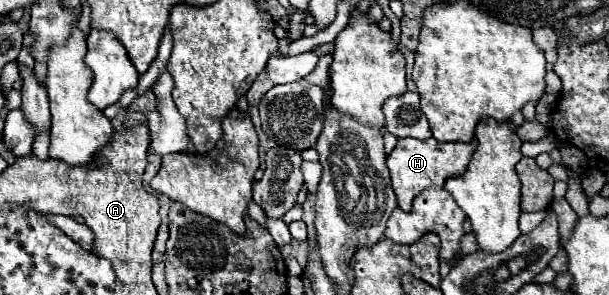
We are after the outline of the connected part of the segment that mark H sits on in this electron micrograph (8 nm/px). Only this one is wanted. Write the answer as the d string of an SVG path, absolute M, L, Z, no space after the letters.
M401 138L393 152L387 156L387 168L391 172L391 184L397 194L399 208L409 212L413 198L423 192L427 186L443 186L449 176L457 176L465 172L473 152L477 148L477 140L465 142L437 142L435 138L429 140L413 140L413 138Z

